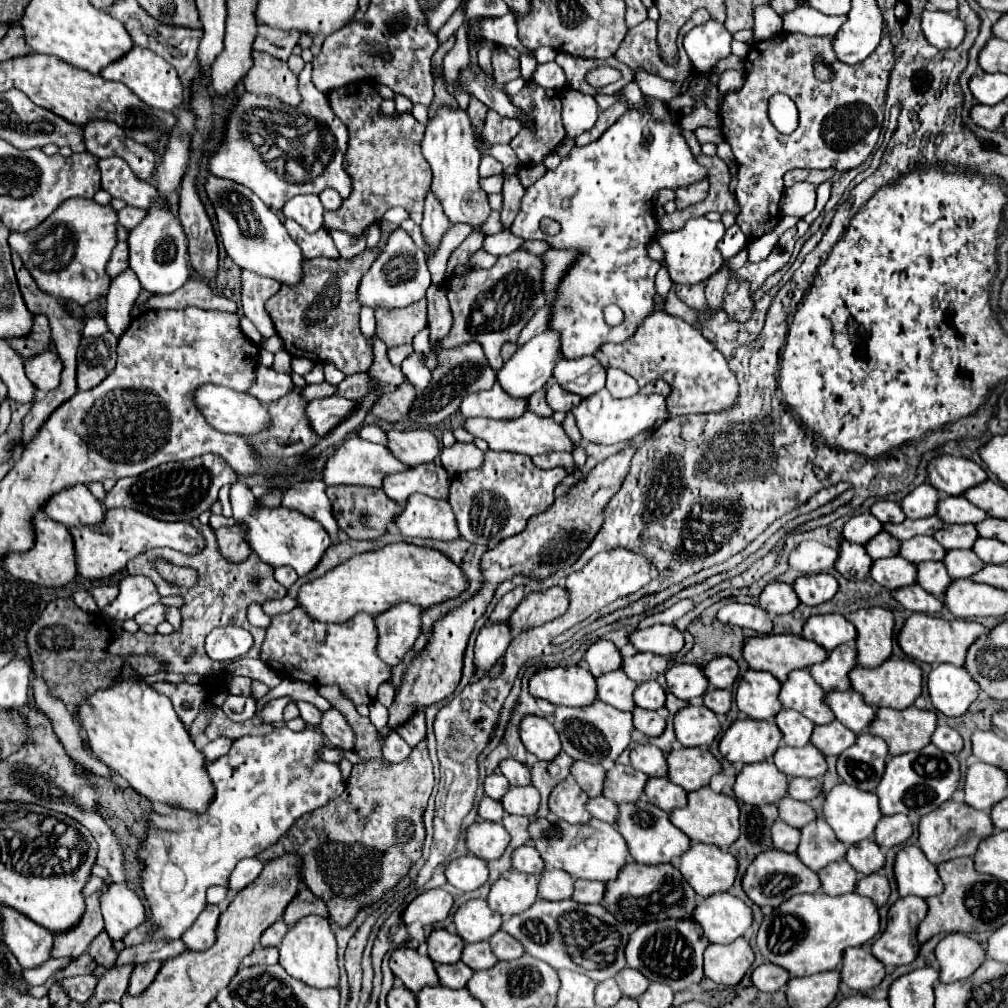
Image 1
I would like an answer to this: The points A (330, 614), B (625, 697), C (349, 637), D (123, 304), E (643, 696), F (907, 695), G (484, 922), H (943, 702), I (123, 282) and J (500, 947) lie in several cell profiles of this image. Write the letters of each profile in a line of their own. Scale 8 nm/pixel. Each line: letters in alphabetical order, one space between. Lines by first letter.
A
B
C
D I
E
F
G
H
J

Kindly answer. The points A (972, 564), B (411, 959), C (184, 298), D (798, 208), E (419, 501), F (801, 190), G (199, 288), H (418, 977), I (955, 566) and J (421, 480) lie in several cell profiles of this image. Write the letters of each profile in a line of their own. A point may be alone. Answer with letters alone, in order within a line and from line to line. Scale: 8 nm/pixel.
A I
B H
C G
D F
E
J

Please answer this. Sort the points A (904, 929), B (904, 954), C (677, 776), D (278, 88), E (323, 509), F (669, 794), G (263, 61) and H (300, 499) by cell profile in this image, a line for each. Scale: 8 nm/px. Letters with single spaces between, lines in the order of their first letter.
A B
C
D G
E H
F

